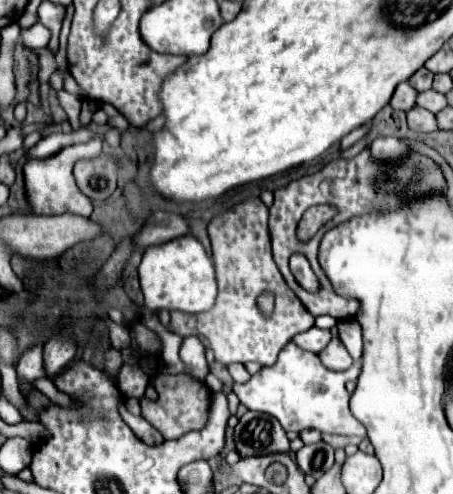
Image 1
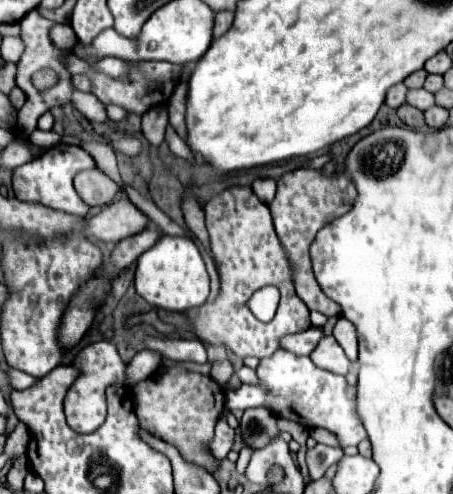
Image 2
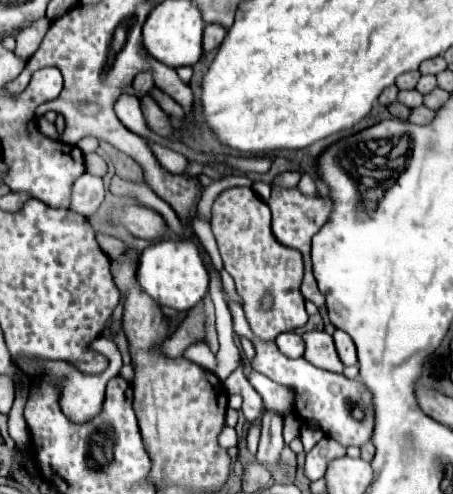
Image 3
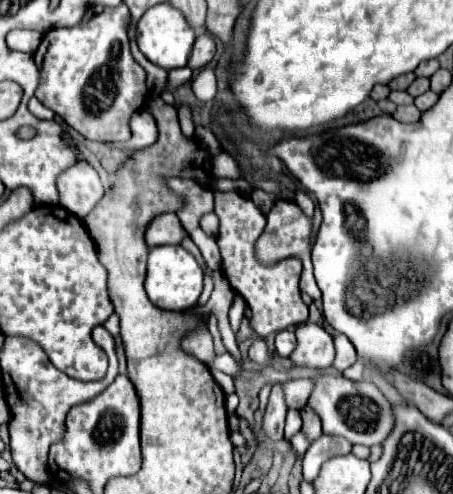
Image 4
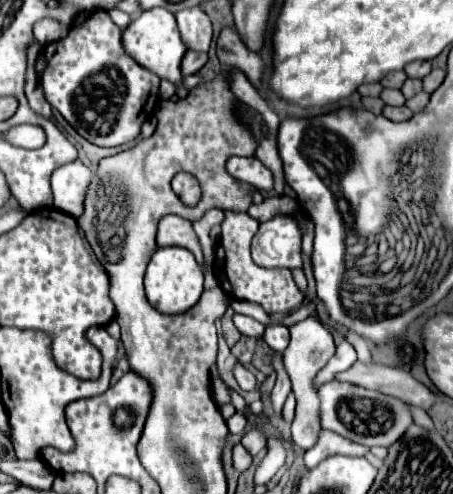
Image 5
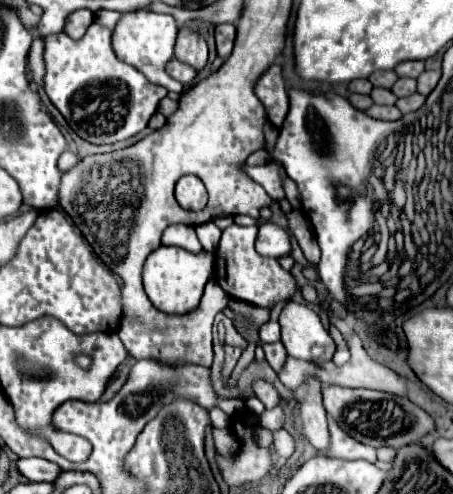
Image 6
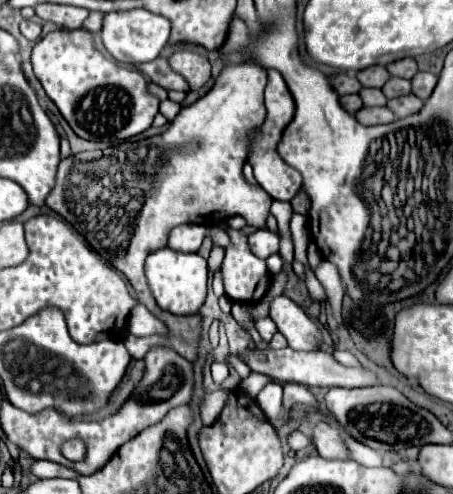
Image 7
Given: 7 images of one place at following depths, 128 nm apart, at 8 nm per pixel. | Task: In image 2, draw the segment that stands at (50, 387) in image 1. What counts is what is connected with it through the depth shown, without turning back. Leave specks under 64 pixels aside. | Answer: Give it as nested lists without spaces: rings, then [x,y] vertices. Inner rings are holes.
[[[8,368],[6,376],[8,376],[8,384],[14,390],[26,390],[36,382],[36,378],[32,378],[32,376],[28,376],[28,374],[20,372],[20,370],[14,370],[14,368]]]

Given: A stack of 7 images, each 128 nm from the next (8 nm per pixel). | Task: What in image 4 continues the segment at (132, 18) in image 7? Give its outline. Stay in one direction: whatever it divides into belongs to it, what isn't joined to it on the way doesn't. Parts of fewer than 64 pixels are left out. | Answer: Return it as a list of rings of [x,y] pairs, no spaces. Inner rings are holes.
[[[156,4],[150,10],[144,12],[144,16],[136,24],[136,38],[138,38],[138,48],[140,52],[156,66],[164,70],[172,68],[182,68],[188,64],[196,34],[192,28],[188,28],[184,16],[170,4]],[[181,103],[178,108],[178,117],[182,132],[192,138],[194,136],[195,123],[192,119],[192,112],[189,106],[186,103]]]

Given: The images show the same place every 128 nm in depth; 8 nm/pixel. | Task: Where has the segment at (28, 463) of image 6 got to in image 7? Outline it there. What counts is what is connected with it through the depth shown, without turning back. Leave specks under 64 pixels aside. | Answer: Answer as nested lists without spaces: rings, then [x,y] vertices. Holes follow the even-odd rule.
[[[36,460],[32,464],[32,474],[36,478],[76,478],[76,476],[80,476],[80,472],[76,472],[74,468],[60,466],[60,464],[48,462],[48,460]]]

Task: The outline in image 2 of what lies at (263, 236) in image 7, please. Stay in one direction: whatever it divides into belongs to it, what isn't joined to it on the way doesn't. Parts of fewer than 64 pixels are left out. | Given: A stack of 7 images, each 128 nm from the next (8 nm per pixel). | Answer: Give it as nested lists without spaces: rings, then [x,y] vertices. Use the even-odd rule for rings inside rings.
[[[294,170],[284,174],[278,180],[278,190],[276,190],[276,198],[268,204],[270,212],[272,212],[272,220],[274,220],[274,228],[276,234],[290,258],[290,262],[294,264],[294,286],[296,286],[296,294],[304,300],[304,304],[310,310],[318,310],[324,316],[338,316],[340,314],[340,306],[336,302],[332,302],[318,286],[314,272],[312,272],[312,262],[308,258],[308,248],[316,236],[316,232],[330,224],[332,220],[340,218],[342,214],[346,214],[356,198],[356,190],[354,184],[348,180],[348,176],[344,174],[332,174],[332,176],[322,176],[320,170]]]

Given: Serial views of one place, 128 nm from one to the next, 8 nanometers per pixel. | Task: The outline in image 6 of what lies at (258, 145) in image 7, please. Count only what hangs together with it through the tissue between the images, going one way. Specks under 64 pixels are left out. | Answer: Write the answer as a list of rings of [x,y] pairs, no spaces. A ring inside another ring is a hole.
[[[278,64],[270,66],[266,74],[256,82],[256,96],[268,112],[268,120],[274,128],[280,128],[288,114],[288,92],[282,78],[282,68]],[[266,162],[262,166],[252,166],[252,168],[244,168],[246,174],[258,182],[272,200],[280,202],[284,200],[284,186],[282,186],[282,176],[280,176],[280,166],[276,162]]]

